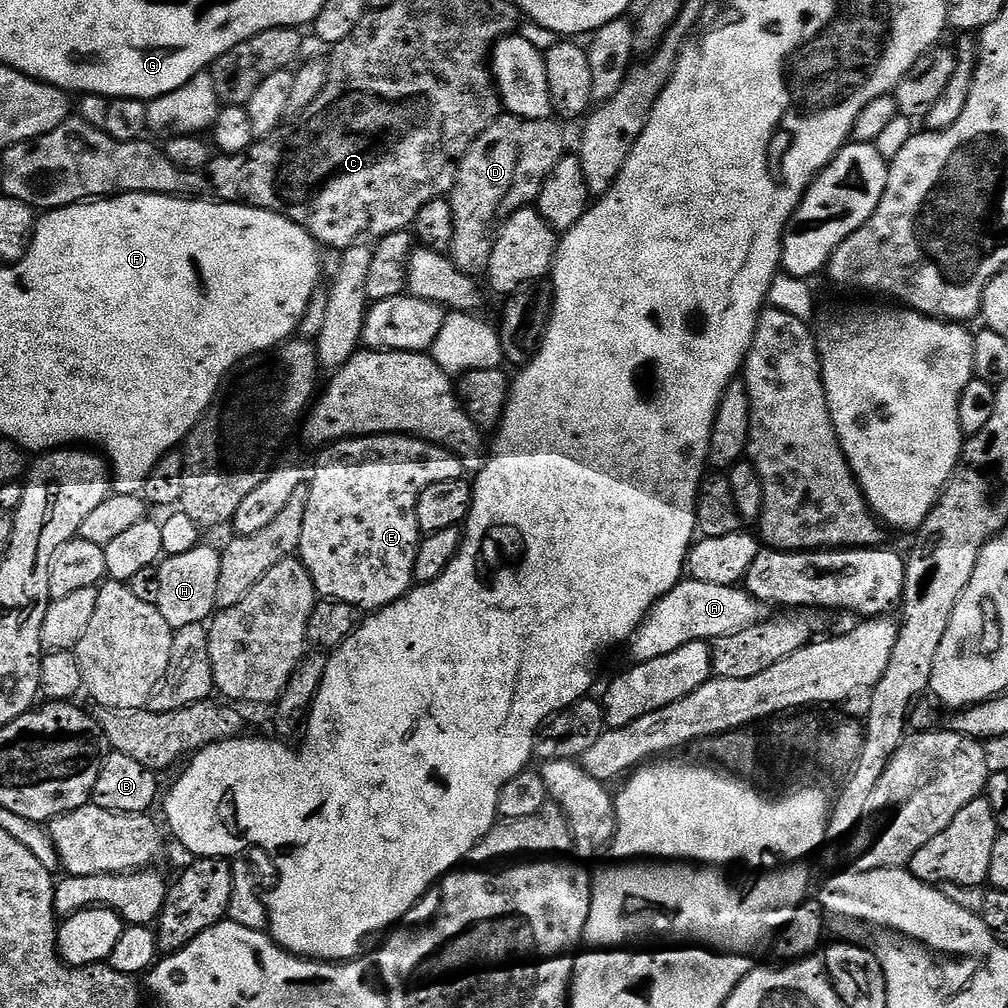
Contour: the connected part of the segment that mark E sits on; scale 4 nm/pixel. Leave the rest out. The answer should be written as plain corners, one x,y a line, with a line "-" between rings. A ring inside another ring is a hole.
385,434
354,436
329,444
316,460
316,469
307,481
306,518
302,518
302,538
298,558
306,566
321,597
346,602
371,614
400,600
414,587
414,558
422,539
416,507
426,486
442,478
462,475
459,455
419,436

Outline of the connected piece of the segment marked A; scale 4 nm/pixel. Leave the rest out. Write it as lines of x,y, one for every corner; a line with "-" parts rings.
685,578
652,607
647,618
641,622
640,629
632,635
631,659
641,664
650,658
670,654
673,650
678,650
678,646
686,646
686,642
711,642
726,634
738,634
738,630
746,630
765,618
766,606
744,591
743,587
714,586
714,582

